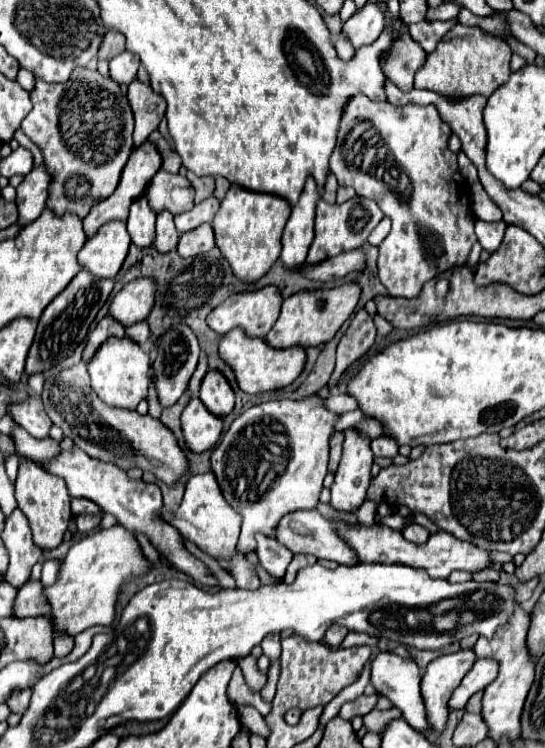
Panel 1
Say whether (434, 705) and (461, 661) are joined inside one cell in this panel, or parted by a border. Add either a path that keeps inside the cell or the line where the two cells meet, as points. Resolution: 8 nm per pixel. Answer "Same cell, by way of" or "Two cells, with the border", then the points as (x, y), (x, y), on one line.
Same cell, by way of (445, 682)

